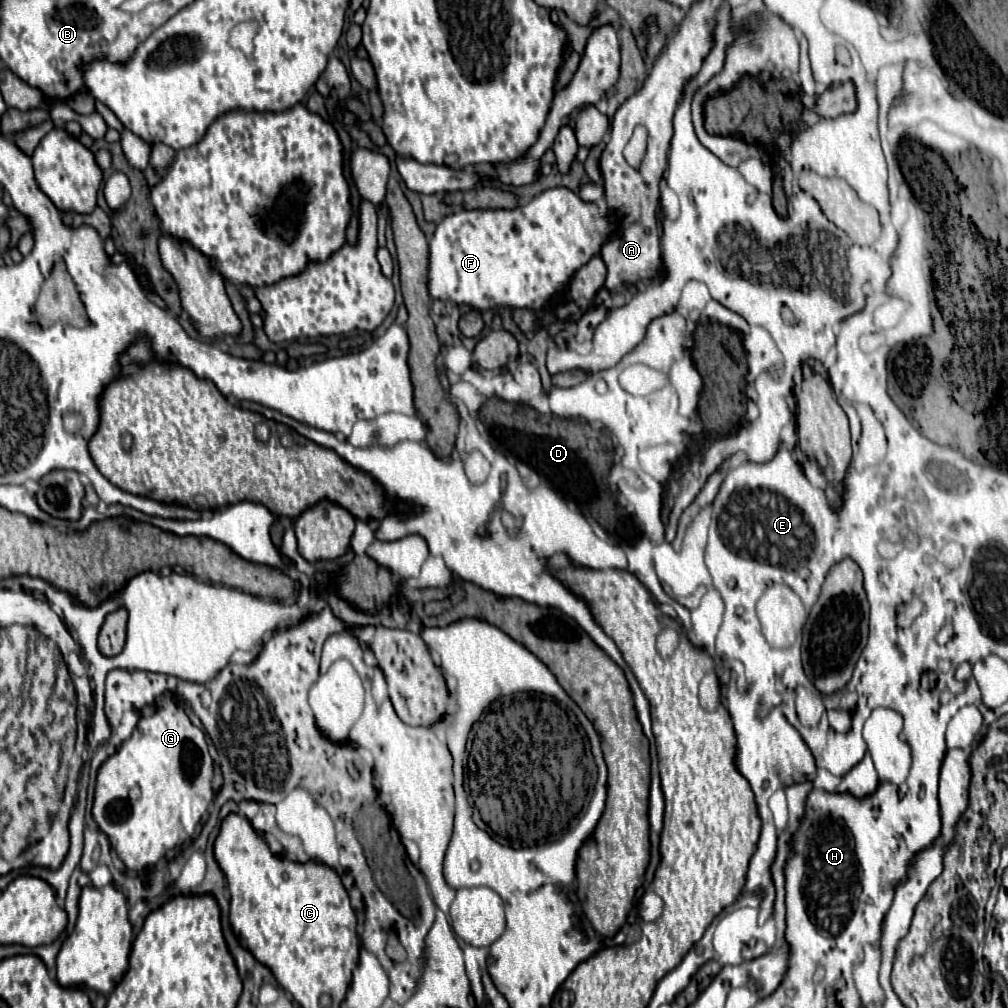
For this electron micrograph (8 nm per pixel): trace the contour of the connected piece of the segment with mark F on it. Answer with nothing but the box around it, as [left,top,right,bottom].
[429,188,617,310]

